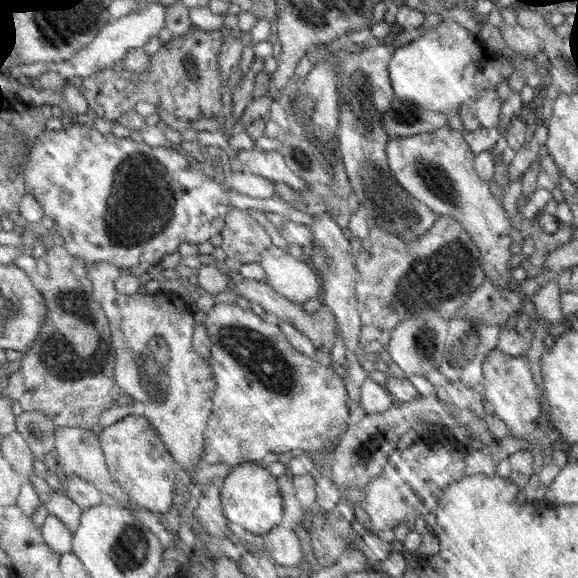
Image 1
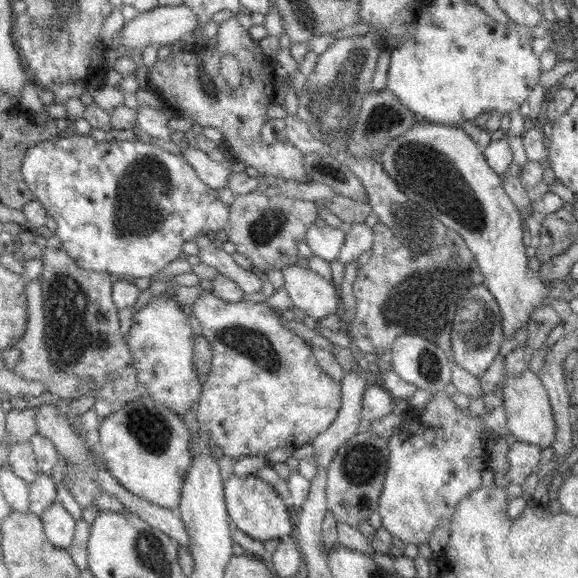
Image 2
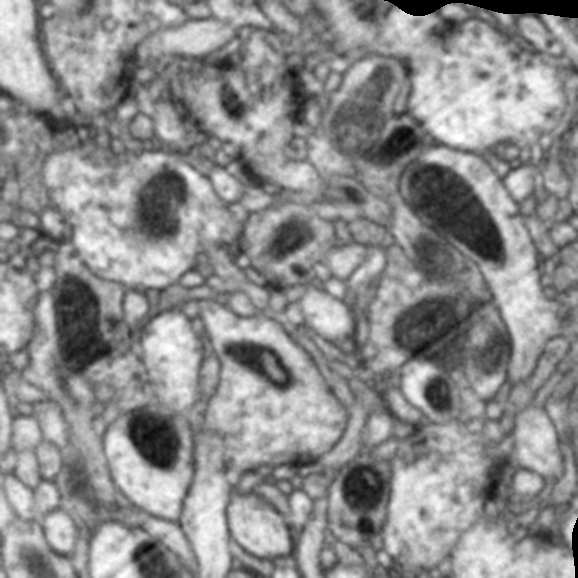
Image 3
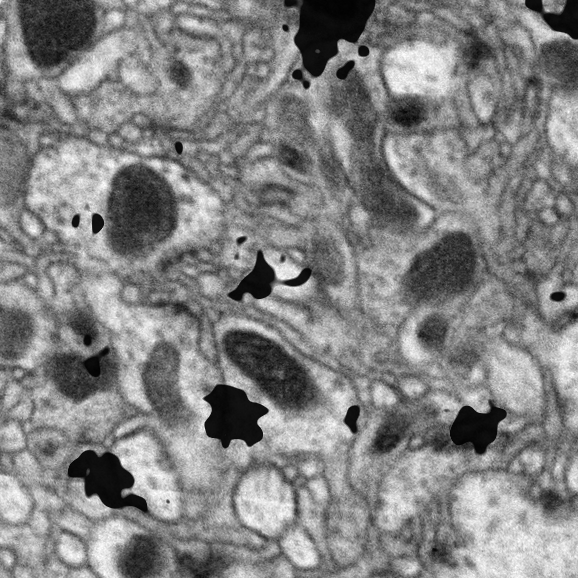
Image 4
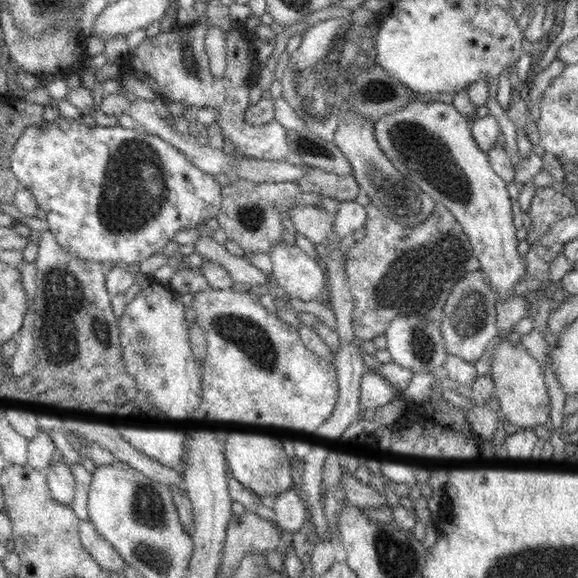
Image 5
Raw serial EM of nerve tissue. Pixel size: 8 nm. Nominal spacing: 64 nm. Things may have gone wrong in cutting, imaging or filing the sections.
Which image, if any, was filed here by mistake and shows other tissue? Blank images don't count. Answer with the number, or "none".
none

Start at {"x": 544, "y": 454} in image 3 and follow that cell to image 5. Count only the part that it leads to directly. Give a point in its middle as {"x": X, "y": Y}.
{"x": 521, "y": 390}

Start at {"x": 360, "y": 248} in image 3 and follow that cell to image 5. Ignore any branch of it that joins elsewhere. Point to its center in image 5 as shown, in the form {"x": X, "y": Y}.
{"x": 315, "y": 226}

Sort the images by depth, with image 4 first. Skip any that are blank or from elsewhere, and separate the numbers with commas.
4, 1, 5, 2, 3

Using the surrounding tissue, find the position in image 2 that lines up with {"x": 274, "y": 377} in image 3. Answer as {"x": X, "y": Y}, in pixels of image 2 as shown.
{"x": 266, "y": 360}

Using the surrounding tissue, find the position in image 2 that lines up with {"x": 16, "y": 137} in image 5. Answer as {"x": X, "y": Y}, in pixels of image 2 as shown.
{"x": 26, "y": 146}

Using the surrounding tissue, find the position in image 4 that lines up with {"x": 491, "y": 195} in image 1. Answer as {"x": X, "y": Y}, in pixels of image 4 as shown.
{"x": 491, "y": 190}

